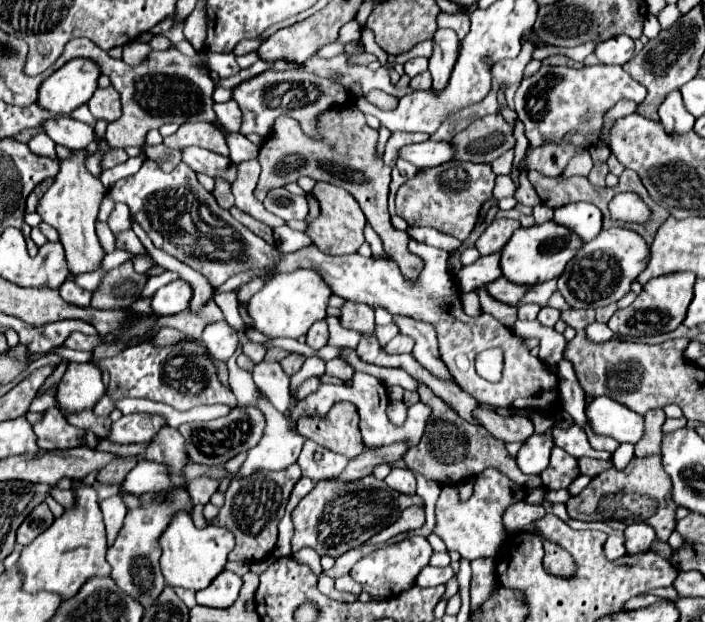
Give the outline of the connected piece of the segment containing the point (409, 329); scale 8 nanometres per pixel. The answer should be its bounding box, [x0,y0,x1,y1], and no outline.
[394,317,452,379]

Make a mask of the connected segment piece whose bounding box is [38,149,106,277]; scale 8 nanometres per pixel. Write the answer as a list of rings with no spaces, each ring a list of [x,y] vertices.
[[[84,149],[72,151],[72,155],[60,163],[60,171],[54,179],[54,185],[42,195],[40,205],[38,205],[38,213],[42,215],[42,219],[60,233],[60,241],[66,249],[66,263],[68,263],[70,277],[96,271],[106,255],[94,231],[98,207],[100,207],[102,197],[106,195],[106,189],[100,183],[100,179],[94,177],[86,169],[84,159],[86,159]]]

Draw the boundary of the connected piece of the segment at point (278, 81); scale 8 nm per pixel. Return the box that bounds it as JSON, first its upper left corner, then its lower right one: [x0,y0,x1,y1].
[234,69,352,137]

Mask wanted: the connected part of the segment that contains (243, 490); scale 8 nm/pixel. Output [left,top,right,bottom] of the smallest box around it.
[210,463,302,561]

